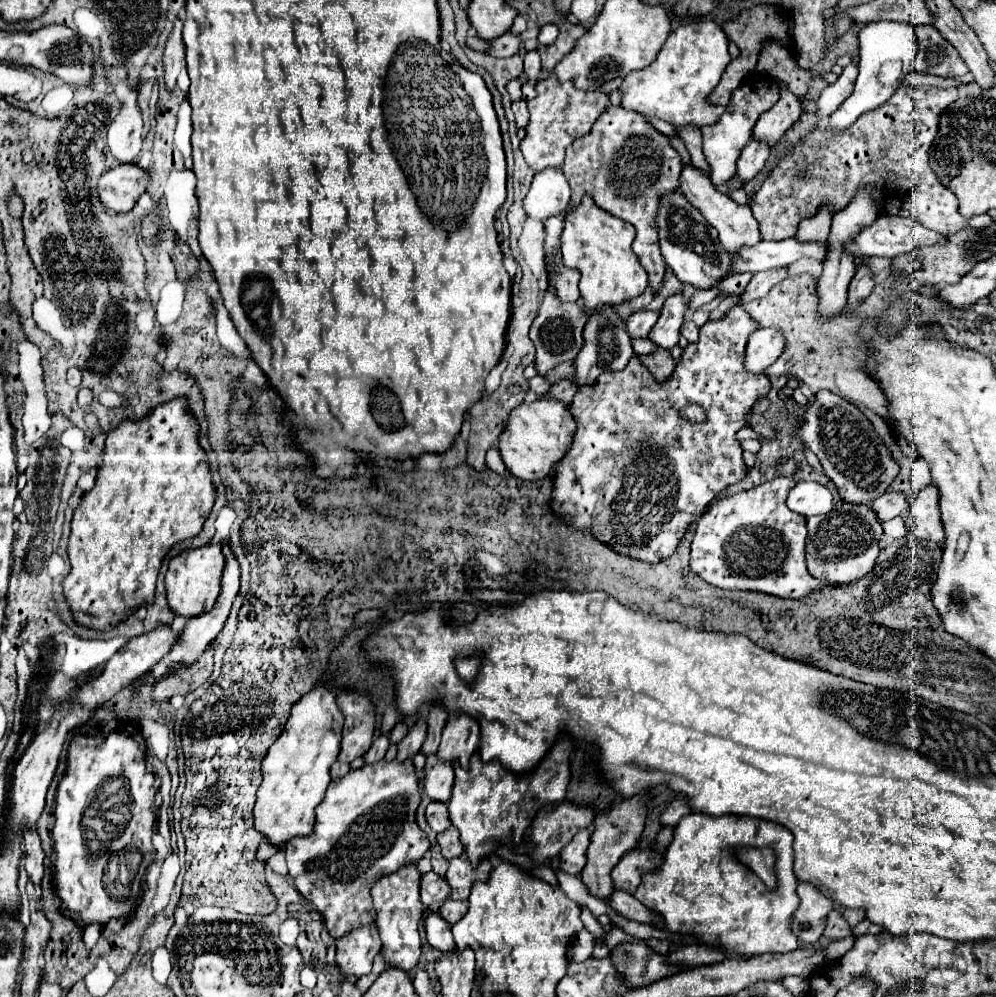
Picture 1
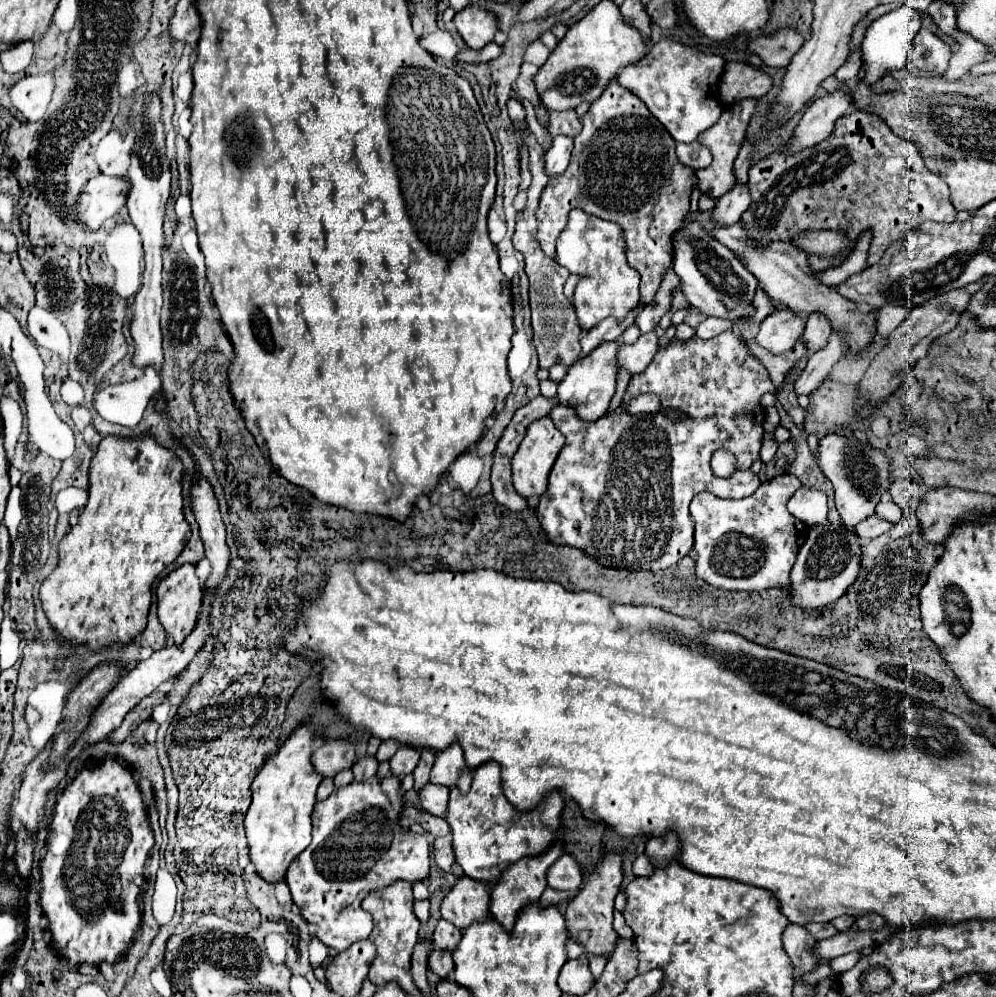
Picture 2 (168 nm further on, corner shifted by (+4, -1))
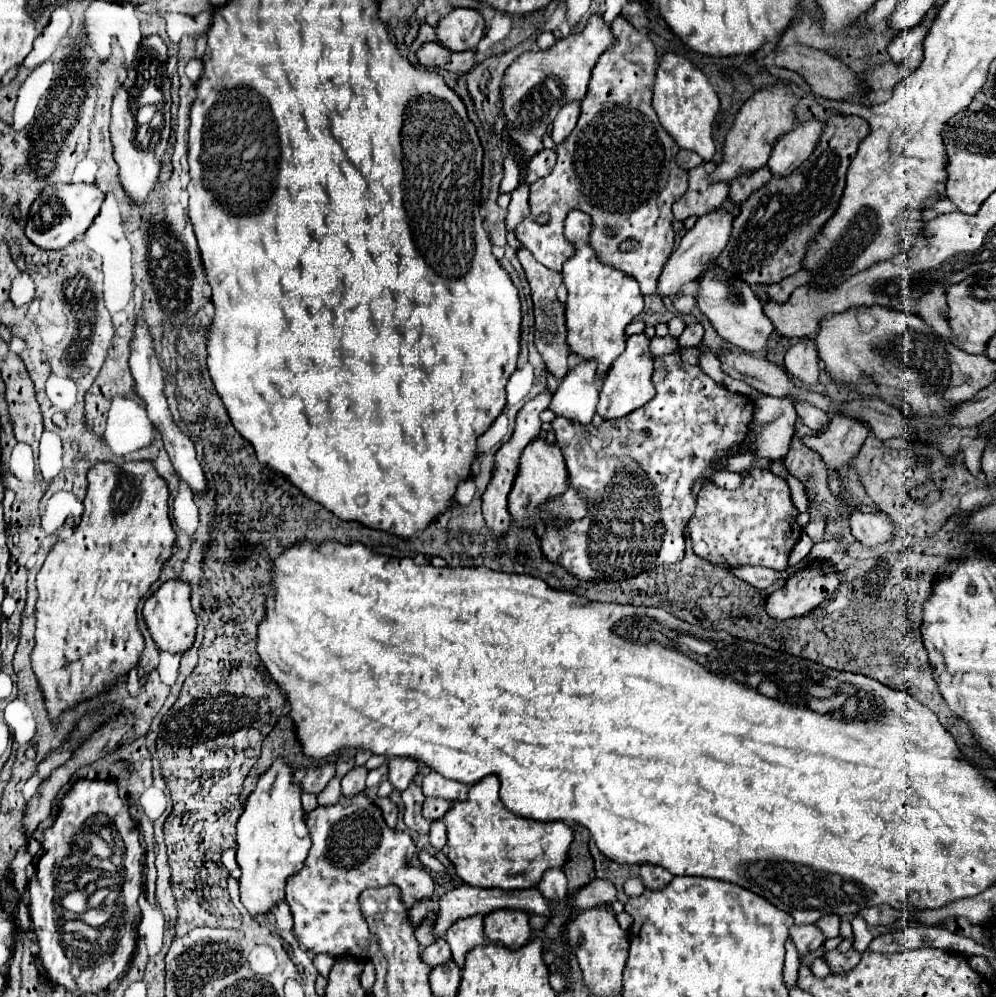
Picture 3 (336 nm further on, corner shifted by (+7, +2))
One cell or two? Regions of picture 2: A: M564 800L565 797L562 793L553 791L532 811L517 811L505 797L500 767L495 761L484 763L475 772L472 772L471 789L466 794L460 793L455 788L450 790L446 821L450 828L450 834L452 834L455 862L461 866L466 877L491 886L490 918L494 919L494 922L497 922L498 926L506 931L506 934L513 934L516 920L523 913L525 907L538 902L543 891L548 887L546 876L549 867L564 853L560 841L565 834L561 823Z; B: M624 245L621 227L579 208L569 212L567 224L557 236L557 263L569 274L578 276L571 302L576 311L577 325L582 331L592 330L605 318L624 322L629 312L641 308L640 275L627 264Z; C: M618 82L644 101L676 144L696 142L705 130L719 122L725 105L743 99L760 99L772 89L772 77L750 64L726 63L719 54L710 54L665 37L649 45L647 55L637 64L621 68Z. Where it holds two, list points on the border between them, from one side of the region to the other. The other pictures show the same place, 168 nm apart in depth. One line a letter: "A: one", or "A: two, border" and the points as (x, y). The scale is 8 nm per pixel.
A: two, border (562, 826), (557, 831), (558, 839), (547, 850), (536, 857), (515, 861), (490, 885)
B: one
C: two, border (726, 63), (720, 74), (718, 86), (719, 97), (725, 104)

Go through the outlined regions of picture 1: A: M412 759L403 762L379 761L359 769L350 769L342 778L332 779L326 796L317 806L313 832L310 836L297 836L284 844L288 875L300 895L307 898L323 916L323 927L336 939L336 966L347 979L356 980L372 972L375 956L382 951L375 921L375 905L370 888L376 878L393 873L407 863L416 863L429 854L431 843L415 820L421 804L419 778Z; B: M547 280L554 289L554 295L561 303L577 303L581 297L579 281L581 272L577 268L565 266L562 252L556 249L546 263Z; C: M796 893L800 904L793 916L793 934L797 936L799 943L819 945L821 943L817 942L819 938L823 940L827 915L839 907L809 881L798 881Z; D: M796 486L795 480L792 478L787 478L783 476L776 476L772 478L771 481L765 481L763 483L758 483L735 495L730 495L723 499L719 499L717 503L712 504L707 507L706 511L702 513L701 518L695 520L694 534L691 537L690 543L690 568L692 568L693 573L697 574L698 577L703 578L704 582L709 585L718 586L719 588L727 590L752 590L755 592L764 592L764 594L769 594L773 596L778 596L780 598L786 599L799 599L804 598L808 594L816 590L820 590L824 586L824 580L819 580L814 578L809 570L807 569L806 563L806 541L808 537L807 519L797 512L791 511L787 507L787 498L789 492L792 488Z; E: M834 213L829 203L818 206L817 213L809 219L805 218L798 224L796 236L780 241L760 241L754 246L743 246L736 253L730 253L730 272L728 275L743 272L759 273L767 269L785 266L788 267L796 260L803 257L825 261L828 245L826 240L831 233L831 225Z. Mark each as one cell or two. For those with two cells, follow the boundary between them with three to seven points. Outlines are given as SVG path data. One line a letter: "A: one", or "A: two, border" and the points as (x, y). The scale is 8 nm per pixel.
A: two, border (374, 920), (358, 925), (336, 939)
B: one
C: one
D: one
E: two, border (794, 238), (802, 242), (825, 243)

